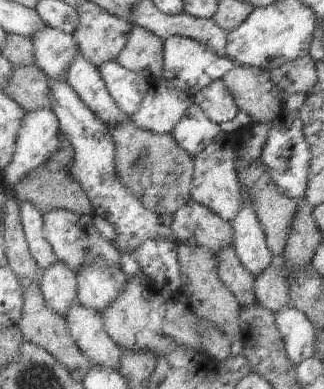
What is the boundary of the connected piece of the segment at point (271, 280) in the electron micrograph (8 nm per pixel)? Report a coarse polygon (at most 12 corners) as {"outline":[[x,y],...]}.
{"outline":[[274,262],[255,276],[257,302],[270,311],[289,307],[282,269]]}

